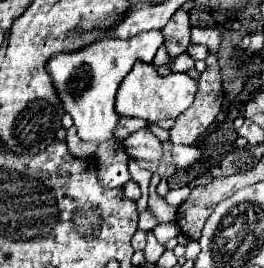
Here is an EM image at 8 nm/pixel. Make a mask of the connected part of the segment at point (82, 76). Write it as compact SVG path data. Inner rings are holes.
M149 31L129 39L105 37L77 53L61 53L57 57L51 57L51 61L47 63L47 71L51 73L57 95L65 111L73 117L77 135L83 141L89 143L101 143L107 139L115 141L113 129L119 121L119 115L115 113L115 93L125 75L131 71L131 67L137 61L151 63L161 45L163 45L163 33Z

